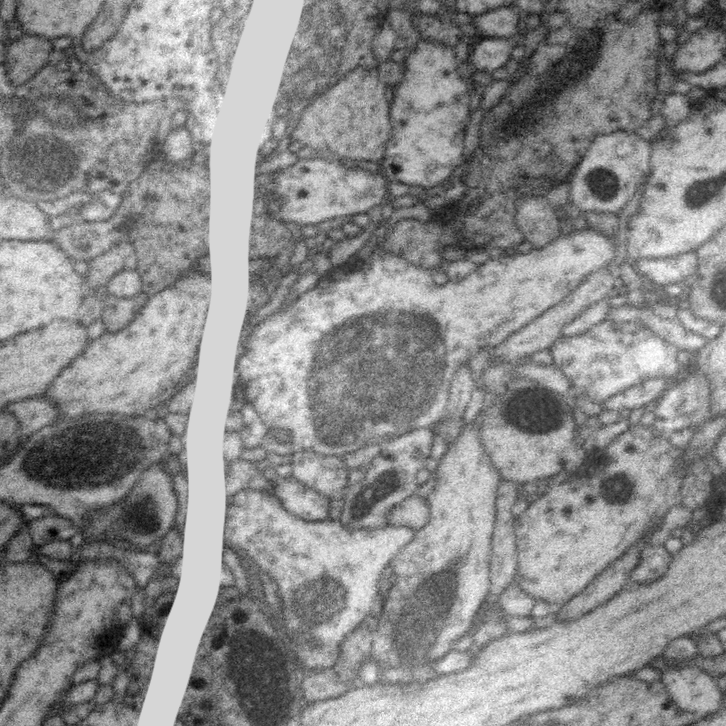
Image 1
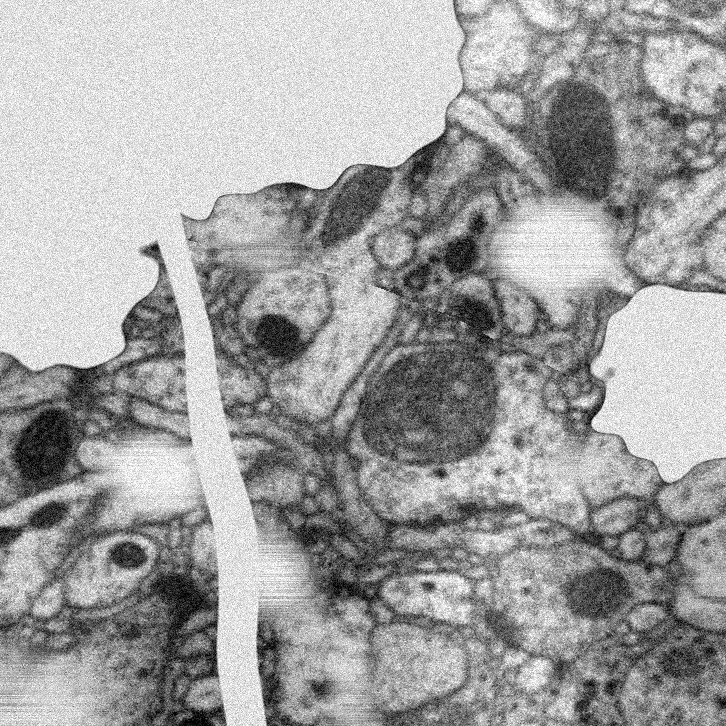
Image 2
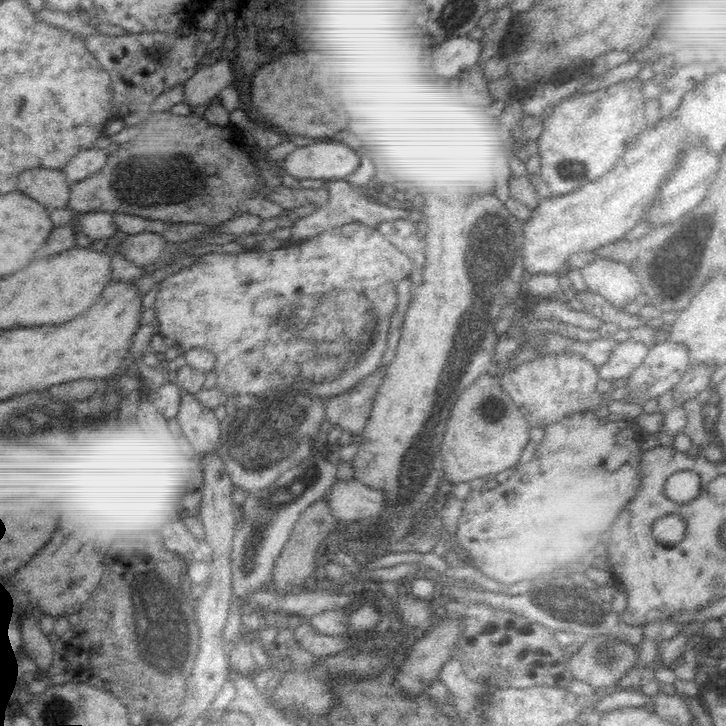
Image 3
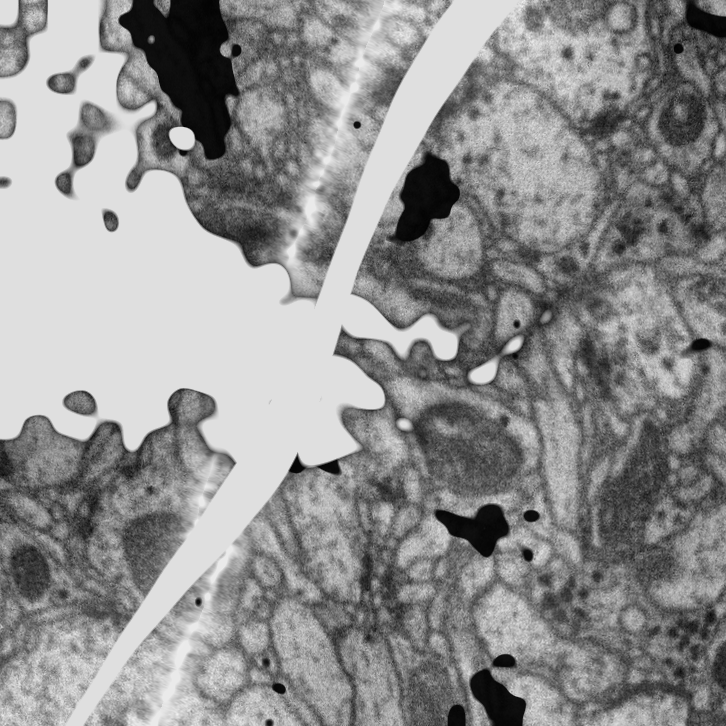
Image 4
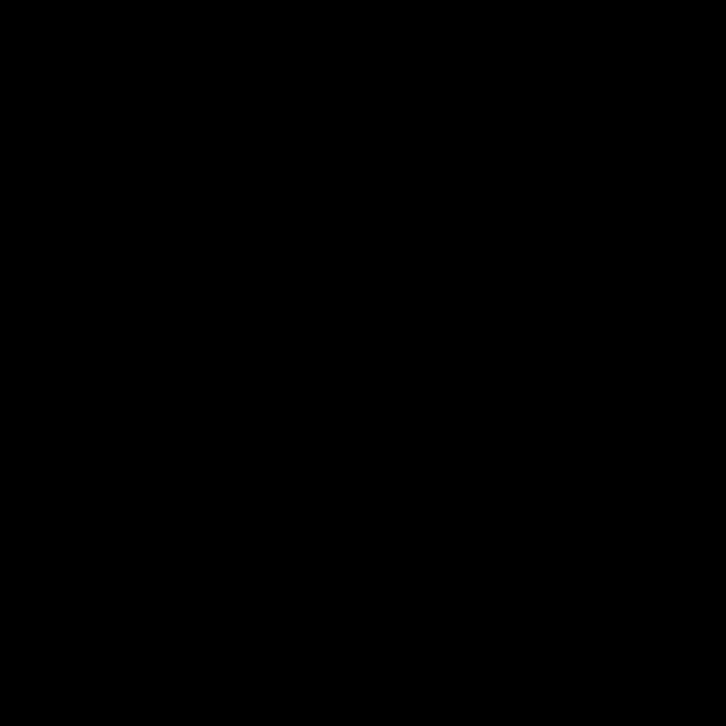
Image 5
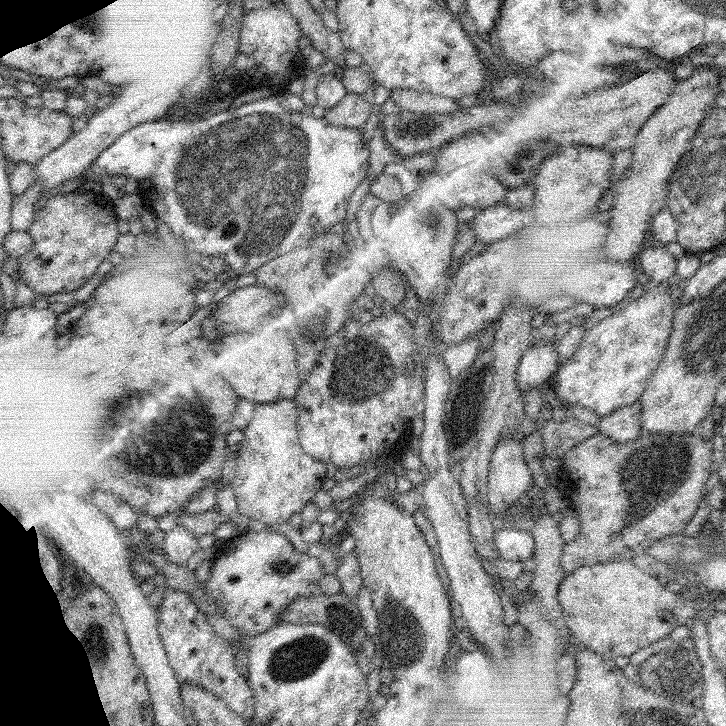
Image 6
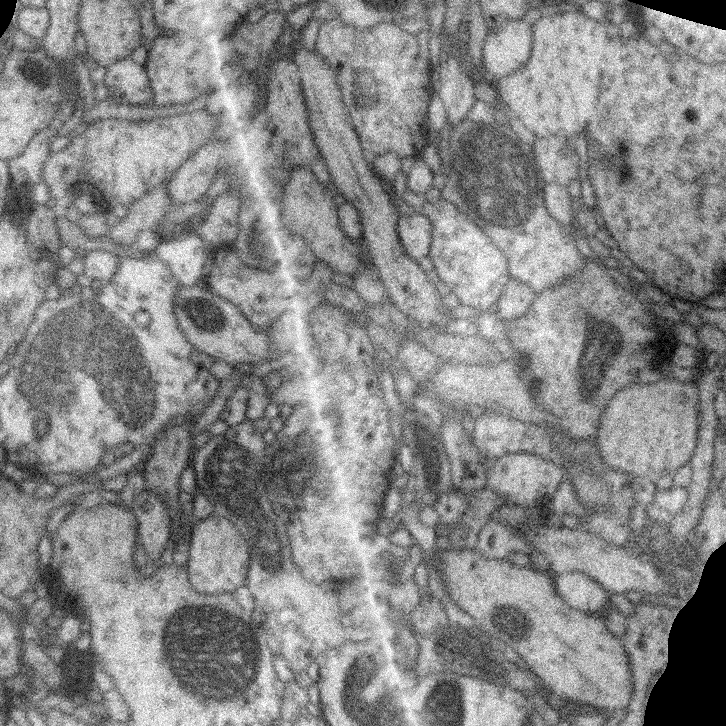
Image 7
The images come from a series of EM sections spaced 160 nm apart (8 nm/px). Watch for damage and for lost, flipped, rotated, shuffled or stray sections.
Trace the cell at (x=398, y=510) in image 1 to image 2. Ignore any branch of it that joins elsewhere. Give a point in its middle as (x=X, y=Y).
(x=392, y=248)

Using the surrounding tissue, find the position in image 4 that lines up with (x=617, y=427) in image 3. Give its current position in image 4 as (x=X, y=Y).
(x=458, y=121)

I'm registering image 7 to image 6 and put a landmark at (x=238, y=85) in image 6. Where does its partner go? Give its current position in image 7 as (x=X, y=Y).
(x=7, y=319)

